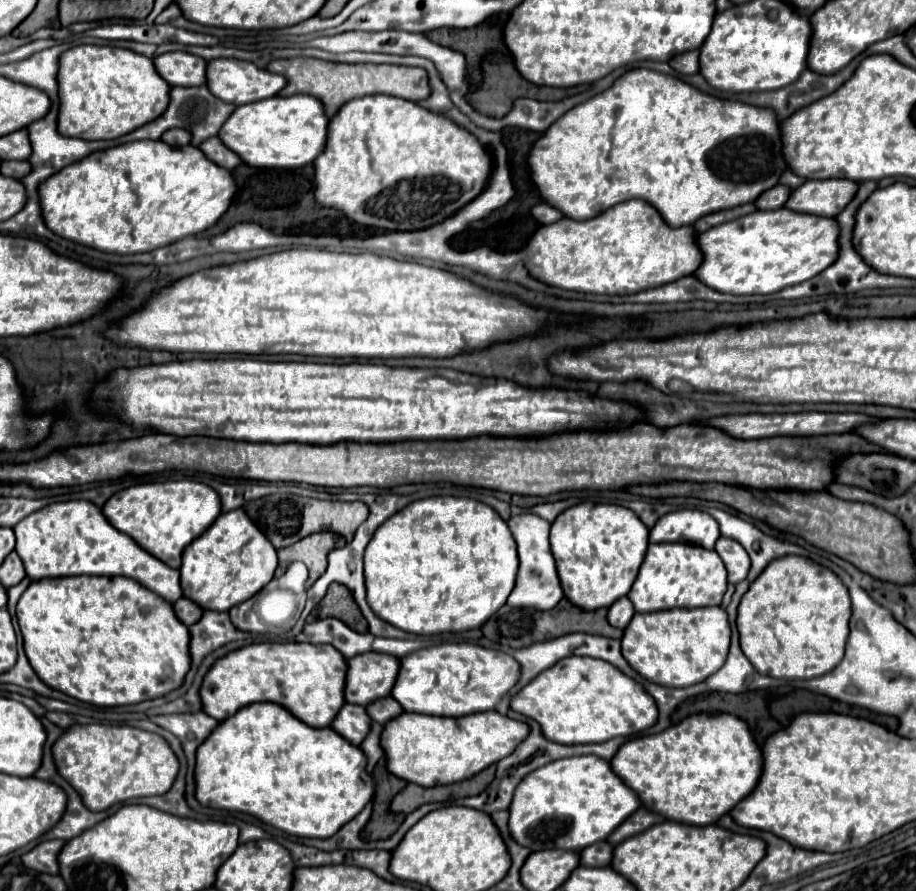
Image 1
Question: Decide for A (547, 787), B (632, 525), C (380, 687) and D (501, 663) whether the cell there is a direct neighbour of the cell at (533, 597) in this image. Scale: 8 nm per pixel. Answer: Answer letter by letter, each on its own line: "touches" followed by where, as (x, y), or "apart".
A: apart
B: touches (554, 561)
C: apart
D: apart

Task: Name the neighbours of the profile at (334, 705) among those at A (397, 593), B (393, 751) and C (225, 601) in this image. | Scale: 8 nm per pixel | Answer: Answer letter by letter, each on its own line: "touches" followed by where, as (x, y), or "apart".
A: apart
B: apart
C: apart

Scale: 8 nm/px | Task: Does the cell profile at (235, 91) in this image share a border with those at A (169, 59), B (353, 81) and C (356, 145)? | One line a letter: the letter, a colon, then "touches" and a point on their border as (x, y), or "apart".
A: touches (207, 73)
B: touches (281, 75)
C: apart

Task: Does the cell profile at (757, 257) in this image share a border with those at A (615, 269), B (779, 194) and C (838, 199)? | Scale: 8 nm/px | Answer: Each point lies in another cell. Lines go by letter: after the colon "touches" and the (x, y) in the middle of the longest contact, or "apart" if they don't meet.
A: touches (701, 253)
B: touches (771, 209)
C: touches (809, 213)

